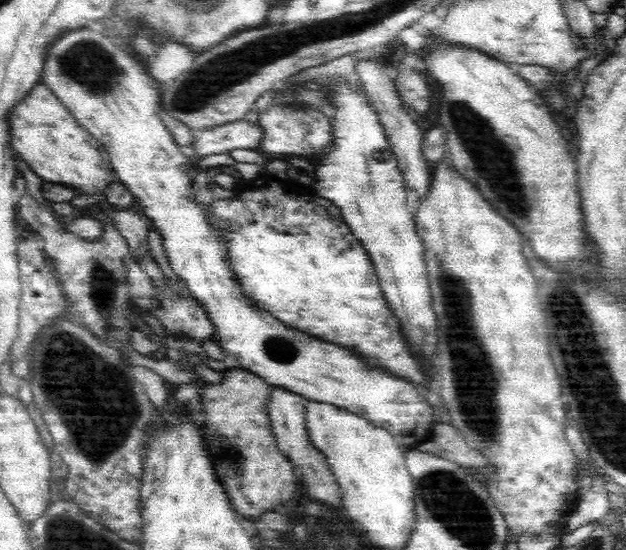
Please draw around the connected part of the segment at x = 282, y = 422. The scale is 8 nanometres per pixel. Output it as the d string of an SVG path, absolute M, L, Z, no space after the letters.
M274 387L271 397L268 400L268 413L271 422L271 428L276 438L278 449L292 465L296 465L302 471L304 483L310 489L308 493L332 507L338 507L342 501L342 492L337 484L336 478L332 475L332 470L326 462L326 456L314 447L312 440L308 437L308 428L306 428L305 407L309 400L304 397L290 393L280 387Z

